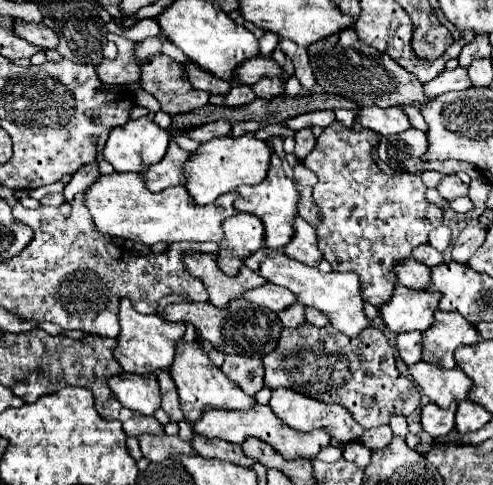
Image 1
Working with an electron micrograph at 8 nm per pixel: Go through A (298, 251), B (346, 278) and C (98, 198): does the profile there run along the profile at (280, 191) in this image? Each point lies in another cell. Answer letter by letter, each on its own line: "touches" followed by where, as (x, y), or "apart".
A: touches (292, 232)
B: touches (273, 247)
C: touches (235, 201)

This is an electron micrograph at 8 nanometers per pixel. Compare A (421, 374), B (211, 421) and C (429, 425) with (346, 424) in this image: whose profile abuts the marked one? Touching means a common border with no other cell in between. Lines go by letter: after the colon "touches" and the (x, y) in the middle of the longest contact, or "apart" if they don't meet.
A: apart
B: touches (297, 429)
C: apart

